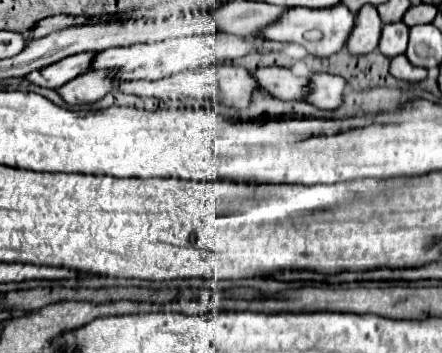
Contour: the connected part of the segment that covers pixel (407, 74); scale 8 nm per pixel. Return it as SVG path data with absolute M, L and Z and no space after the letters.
M398 55L390 61L390 73L396 79L402 79L402 81L422 81L422 79L426 79L426 69L414 67L404 55Z

